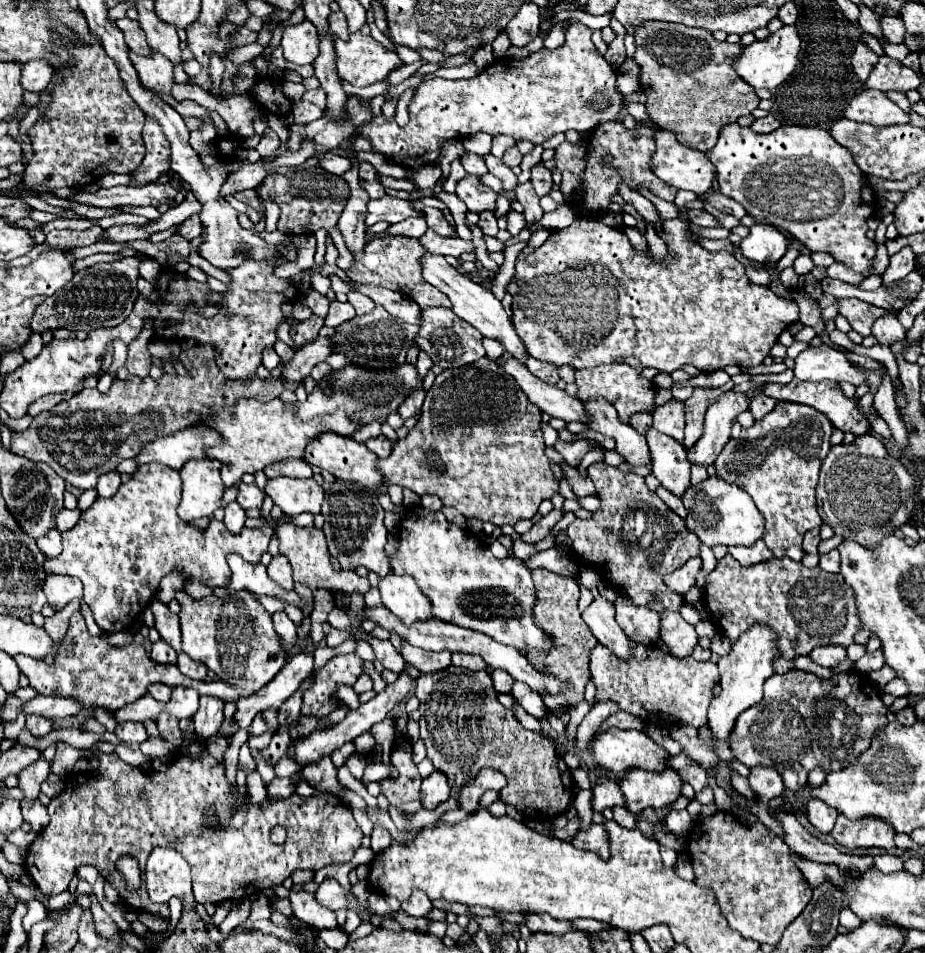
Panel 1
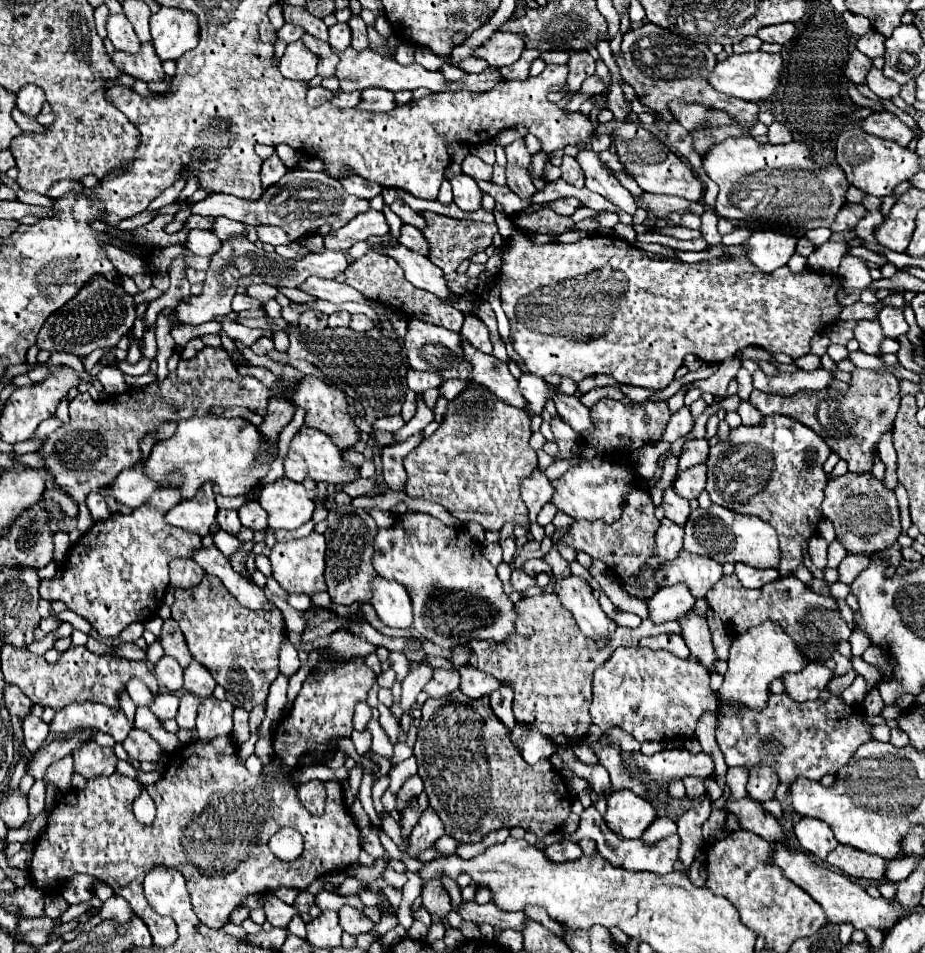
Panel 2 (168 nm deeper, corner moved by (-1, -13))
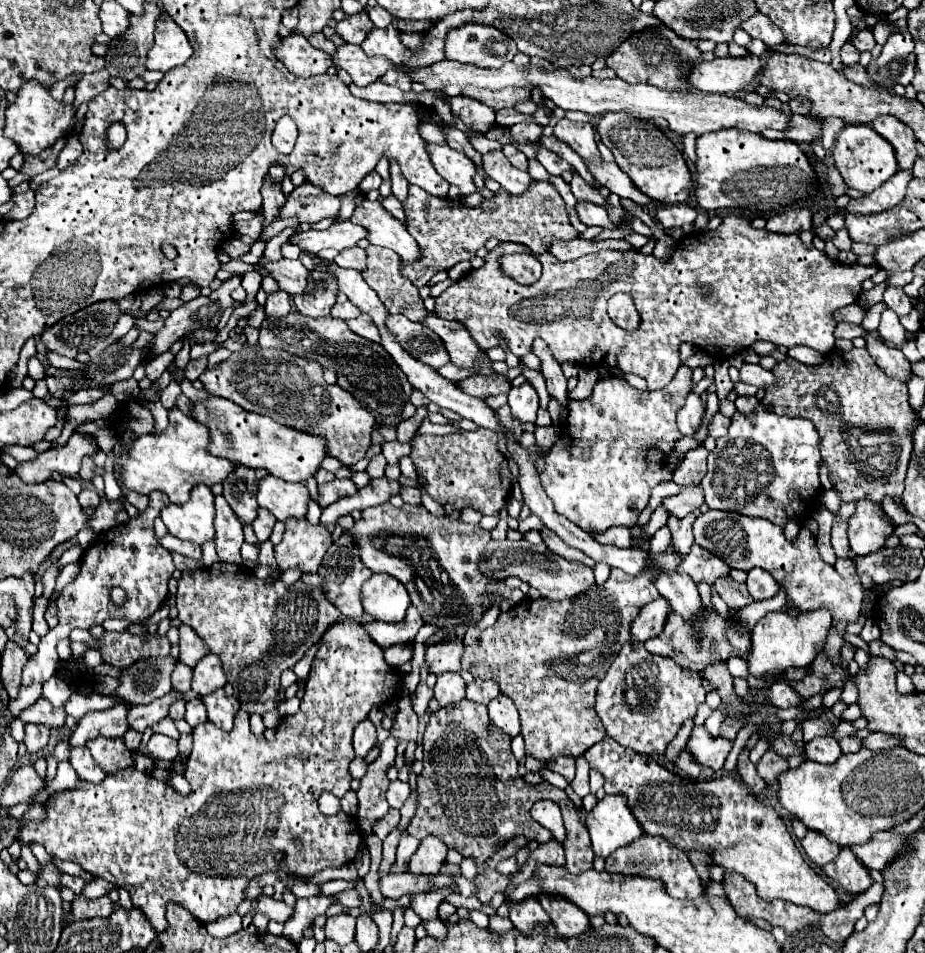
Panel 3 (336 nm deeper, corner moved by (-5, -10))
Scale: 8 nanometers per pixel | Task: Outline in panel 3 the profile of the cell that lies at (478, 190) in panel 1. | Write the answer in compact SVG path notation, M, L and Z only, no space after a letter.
M428 142L426 150L428 150L430 160L432 160L434 168L438 170L438 174L444 180L448 180L450 184L458 186L462 196L468 196L476 190L476 186L472 182L476 168L468 156L462 156L462 152L452 150L446 144L434 144L434 142Z

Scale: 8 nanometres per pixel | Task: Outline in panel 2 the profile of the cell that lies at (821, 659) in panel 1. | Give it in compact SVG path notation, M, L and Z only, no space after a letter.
M822 661L820 663L808 663L802 671L784 675L786 693L798 701L818 699L820 691L830 683L832 677L834 677L834 671L828 669Z

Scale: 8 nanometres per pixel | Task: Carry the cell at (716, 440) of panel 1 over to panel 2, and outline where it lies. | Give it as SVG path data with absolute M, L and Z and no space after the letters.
M706 461L686 471L680 471L674 483L674 489L678 489L678 493L686 499L696 499L700 491L704 491L704 487L706 487Z

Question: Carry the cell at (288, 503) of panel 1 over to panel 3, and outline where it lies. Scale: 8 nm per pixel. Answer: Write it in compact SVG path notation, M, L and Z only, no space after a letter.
M266 476L258 482L258 504L260 508L270 510L278 520L286 520L290 516L302 518L308 510L308 488L306 484L294 484L278 480L276 476Z

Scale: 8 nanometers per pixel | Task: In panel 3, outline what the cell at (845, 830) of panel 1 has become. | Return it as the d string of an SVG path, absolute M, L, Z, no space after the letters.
M842 848L838 858L822 868L824 876L836 880L840 888L844 888L846 894L858 896L866 892L872 886L872 878L868 876L868 870L854 860L854 854L848 848Z

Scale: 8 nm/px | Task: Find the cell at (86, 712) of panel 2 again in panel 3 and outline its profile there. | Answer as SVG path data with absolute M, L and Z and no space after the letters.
M170 692L170 694L166 694L166 696L158 698L158 700L142 706L142 708L130 706L130 728L138 730L138 732L144 732L148 726L152 726L152 724L160 722L162 718L166 718L170 706L176 700L182 700L182 698L184 698L184 694Z

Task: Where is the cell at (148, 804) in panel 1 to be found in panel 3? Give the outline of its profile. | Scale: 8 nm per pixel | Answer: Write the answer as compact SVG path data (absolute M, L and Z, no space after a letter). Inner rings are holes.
M344 618L340 622L334 622L326 634L322 636L320 640L320 648L316 652L316 658L312 662L312 670L310 670L310 678L306 682L306 694L300 702L300 710L294 714L294 716L286 716L282 720L282 724L278 726L278 732L276 732L276 738L272 742L268 742L264 736L254 736L252 730L250 730L250 724L248 724L248 718L250 714L240 710L236 714L236 724L230 732L224 732L222 728L206 722L206 724L200 724L198 728L194 728L194 750L190 754L190 764L186 764L186 774L188 776L188 782L192 786L192 792L190 796L180 796L176 790L170 790L170 788L158 788L158 780L152 778L150 774L144 774L136 768L126 768L122 772L116 772L116 774L108 774L106 780L102 784L90 784L90 782L84 782L80 780L78 786L74 790L64 790L64 792L56 792L48 798L46 802L46 820L42 822L24 822L22 826L22 832L20 832L20 840L22 842L38 842L46 848L48 854L60 858L60 860L70 860L70 862L76 862L82 870L90 872L92 876L96 878L104 878L104 880L110 880L114 884L118 884L120 888L128 890L130 892L130 898L132 898L132 904L134 908L142 910L146 914L146 918L150 920L150 924L154 924L156 932L162 932L166 928L166 906L170 902L174 904L180 904L184 906L192 916L196 916L200 922L208 924L208 922L214 922L216 918L220 916L226 916L226 914L232 914L236 912L238 904L244 900L244 888L248 886L248 882L258 876L258 874L264 874L264 872L274 872L276 868L282 866L284 872L292 874L292 876L312 876L324 868L338 868L338 866L344 866L348 862L352 862L356 858L356 852L360 848L360 842L362 842L362 836L360 836L360 830L358 830L358 824L356 820L352 820L346 812L338 812L334 816L322 816L320 810L318 810L318 798L322 792L332 792L336 798L342 798L348 790L350 790L350 782L352 782L352 776L350 776L350 762L354 760L354 746L352 746L352 734L354 734L354 728L368 718L370 710L374 706L380 706L380 704L386 704L390 700L396 700L400 696L400 672L396 668L392 668L386 660L384 660L384 650L374 644L374 640L368 638L368 634L364 632L364 624L358 622L358 620L350 620L350 618ZM290 840L298 840L298 844L294 842L290 846ZM282 854L282 862L276 862L276 856Z

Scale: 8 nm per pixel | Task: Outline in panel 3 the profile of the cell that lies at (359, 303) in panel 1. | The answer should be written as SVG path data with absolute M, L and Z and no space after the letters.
M360 314L360 316L354 318L354 320L346 320L346 324L348 324L348 328L350 328L354 334L358 334L358 336L370 340L370 342L378 342L378 344L380 344L380 332L378 332L376 324L370 320L370 316Z

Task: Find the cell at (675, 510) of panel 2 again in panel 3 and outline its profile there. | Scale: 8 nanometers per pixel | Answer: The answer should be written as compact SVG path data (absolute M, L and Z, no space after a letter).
M690 514L682 520L674 520L668 518L668 528L672 532L672 546L676 550L678 556L686 556L686 552L690 552L690 546L694 544L694 536L692 536L692 524L694 524L696 516Z

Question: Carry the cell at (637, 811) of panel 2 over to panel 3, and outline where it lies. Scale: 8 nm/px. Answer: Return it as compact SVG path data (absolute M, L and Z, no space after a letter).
M604 796L598 800L586 818L586 826L592 840L592 850L602 858L644 834L638 820L630 814L630 808L626 808L624 796Z

